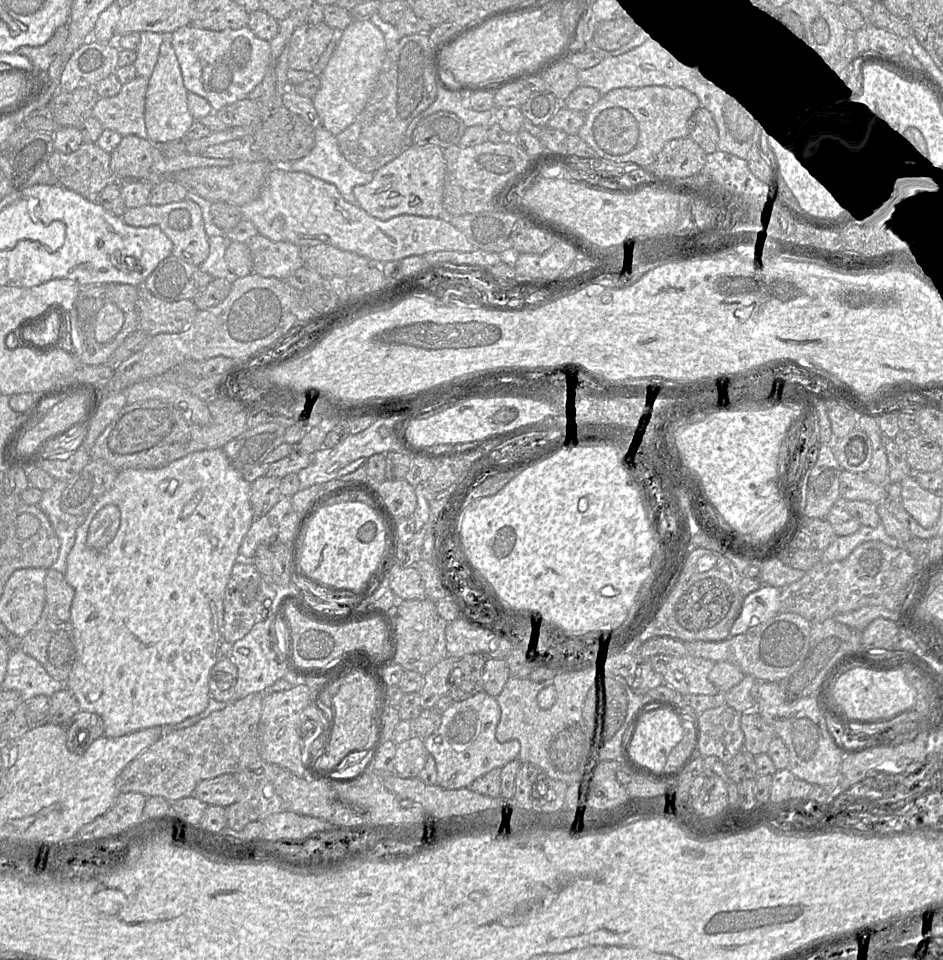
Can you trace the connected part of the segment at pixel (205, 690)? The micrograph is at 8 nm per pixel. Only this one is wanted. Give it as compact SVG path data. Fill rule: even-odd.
M222 448L207 449L192 452L182 458L179 458L168 465L156 469L124 469L120 470L110 490L105 492L91 507L84 522L77 528L76 539L73 548L71 549L66 564L65 579L73 587L75 595L71 605L71 620L74 629L74 637L76 641L76 660L72 671L66 681L66 688L76 698L80 711L90 712L98 715L104 725L104 736L120 737L131 732L151 728L161 727L170 728L171 726L184 721L185 719L201 713L210 701L209 695L209 675L213 666L219 660L220 645L222 644L222 610L227 584L231 578L232 569L235 563L239 560L239 550L241 543L249 531L255 516L250 503L251 483L246 481L242 473L236 470L230 463L228 457Z

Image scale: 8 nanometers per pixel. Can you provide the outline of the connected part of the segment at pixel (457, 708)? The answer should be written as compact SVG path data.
M480 691L459 702L454 702L443 713L440 726L424 739L424 746L434 758L437 769L437 784L444 789L466 788L475 779L495 768L502 768L518 759L520 742L499 742L496 728L501 711L496 697Z

